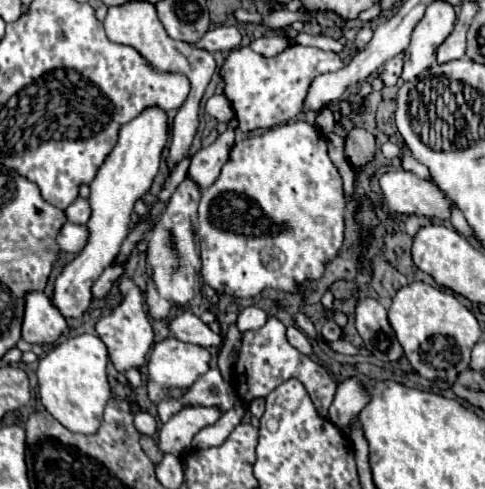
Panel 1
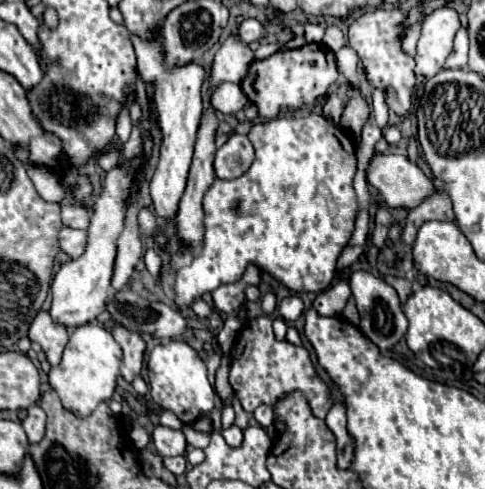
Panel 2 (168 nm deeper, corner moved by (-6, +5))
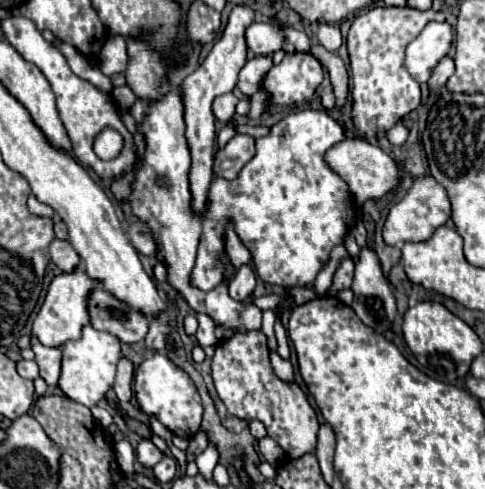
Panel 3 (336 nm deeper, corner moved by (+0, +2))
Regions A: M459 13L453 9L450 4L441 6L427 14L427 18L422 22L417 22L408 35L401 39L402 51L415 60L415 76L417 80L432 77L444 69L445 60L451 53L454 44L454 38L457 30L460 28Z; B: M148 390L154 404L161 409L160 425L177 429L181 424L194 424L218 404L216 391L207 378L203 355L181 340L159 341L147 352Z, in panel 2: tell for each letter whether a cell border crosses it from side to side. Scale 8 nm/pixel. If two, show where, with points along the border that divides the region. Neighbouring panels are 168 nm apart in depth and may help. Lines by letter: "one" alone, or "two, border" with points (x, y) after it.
A: two, border (422, 22), (415, 43), (414, 56)
B: two, border (161, 410), (167, 408), (181, 423)

